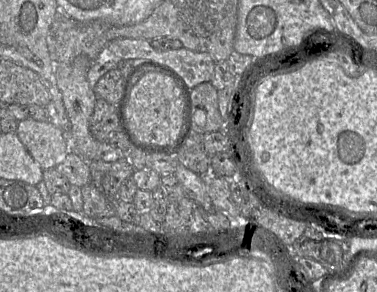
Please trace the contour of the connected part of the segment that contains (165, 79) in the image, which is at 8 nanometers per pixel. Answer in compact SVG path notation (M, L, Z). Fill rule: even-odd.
M149 72L131 89L124 114L130 132L139 142L173 147L183 129L184 101L181 90L169 75Z

